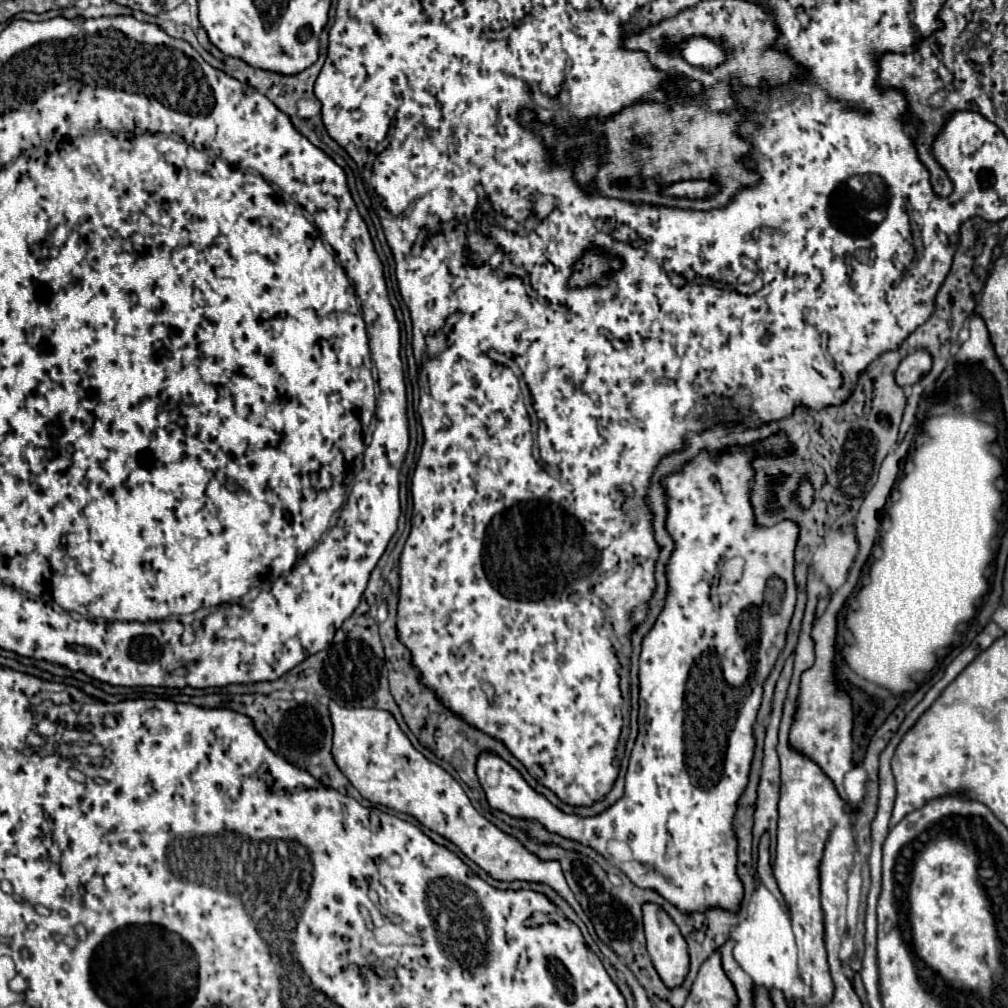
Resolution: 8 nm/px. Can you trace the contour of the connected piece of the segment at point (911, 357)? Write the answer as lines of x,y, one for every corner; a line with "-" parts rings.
917,349
913,353
909,353
897,367
895,379
901,387
911,387
915,385
921,377
925,377
929,373
933,365
933,357
929,351
925,349

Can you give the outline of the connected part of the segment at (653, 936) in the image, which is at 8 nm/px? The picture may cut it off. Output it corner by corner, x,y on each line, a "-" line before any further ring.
643,903
643,925
647,951
667,987
677,987
689,971
687,943
673,919
655,903

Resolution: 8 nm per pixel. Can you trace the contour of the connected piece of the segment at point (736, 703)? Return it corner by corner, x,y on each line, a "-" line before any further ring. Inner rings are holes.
779,431
767,439
743,447
729,445
719,453
701,449
679,471
669,473
661,479
661,487
667,495
665,527
675,543
675,549
665,567
665,609
657,617
653,629
641,641
639,735
635,739
629,769
625,775
625,795
617,803
593,817
569,815
549,803
541,793
537,793
523,779
523,775
513,765
503,761
497,753
481,751
477,757
477,777
491,807
501,809
513,817
537,819
549,831
555,831
569,839
577,839
579,843
597,849
607,861
617,865
637,887
655,889
675,907
681,907
681,911
701,911
701,907
715,907
717,903
721,903
721,907
739,907
739,901
743,897
743,885
735,873
737,841
731,821
737,799
749,779
749,763
753,759
755,747
753,723
761,705
763,681
767,679
779,651
785,645
785,633
797,601
793,567
795,547
801,533
799,523
791,519
783,519
773,527
757,525
751,505
751,487
755,479
753,459
757,455
783,457
791,453
791,449
793,445
787,433
-
733,557
745,559
743,577
735,585
727,583
721,575
721,565
-
779,595
783,595
783,599
779,601
779,609
771,607
767,601
777,603
-
611,839
625,841
633,851
633,859
617,861
615,857
611,857
607,851
607,843

